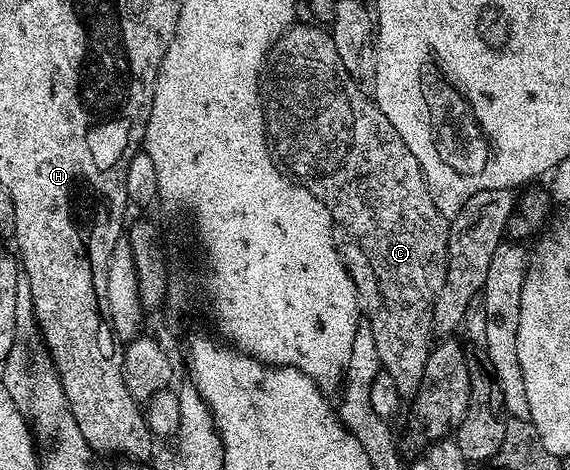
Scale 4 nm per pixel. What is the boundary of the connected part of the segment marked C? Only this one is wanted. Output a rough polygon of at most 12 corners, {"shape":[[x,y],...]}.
{"shape":[[319,26],[261,75],[267,148],[333,220],[414,399],[448,219]]}

